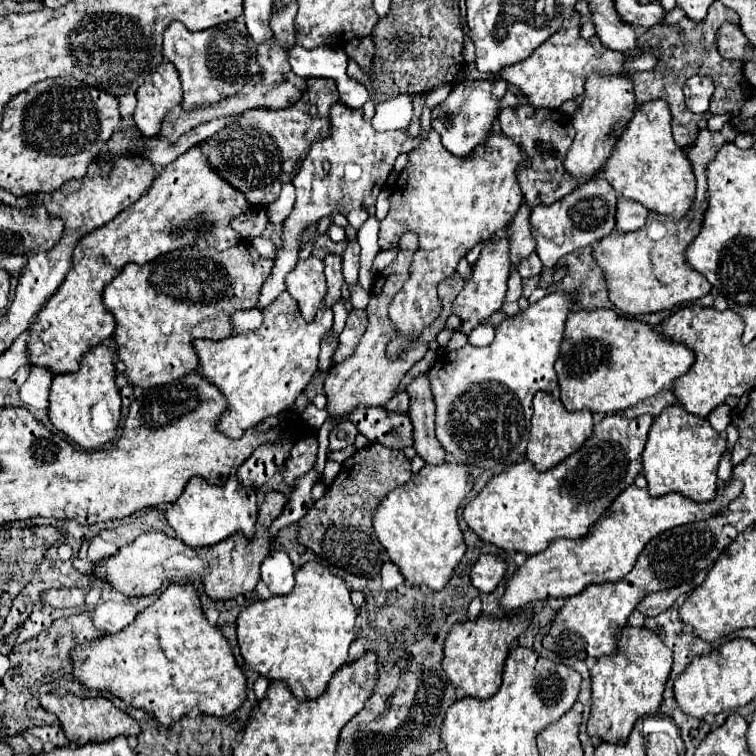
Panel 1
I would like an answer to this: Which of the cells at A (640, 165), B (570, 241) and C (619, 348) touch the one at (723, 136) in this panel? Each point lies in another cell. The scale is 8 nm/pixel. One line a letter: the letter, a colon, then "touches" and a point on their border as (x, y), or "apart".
A: touches (694, 195)
B: touches (602, 237)
C: touches (621, 313)

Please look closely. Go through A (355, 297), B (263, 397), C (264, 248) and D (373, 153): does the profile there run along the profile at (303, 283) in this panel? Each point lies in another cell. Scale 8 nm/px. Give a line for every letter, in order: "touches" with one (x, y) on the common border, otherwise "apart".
A: apart
B: touches (320, 301)
C: apart
D: touches (287, 274)

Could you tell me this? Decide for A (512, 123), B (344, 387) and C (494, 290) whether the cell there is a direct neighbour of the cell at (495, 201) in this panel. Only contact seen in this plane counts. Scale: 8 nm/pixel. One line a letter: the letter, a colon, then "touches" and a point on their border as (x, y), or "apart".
A: touches (520, 165)
B: touches (400, 290)
C: touches (494, 236)

